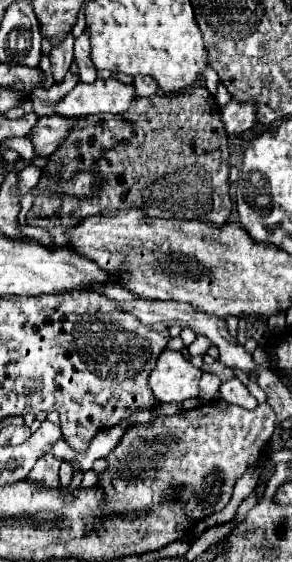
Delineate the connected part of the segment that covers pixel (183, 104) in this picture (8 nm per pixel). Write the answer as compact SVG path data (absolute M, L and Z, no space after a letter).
M201 86L177 94L137 98L123 116L99 114L81 118L71 136L51 154L43 170L59 174L65 180L77 170L91 170L105 180L101 194L95 194L93 200L35 198L27 214L27 224L47 228L57 248L69 246L67 228L77 226L83 218L93 214L139 208L151 218L207 220L213 226L223 226L233 206L227 182L227 134L221 126L219 106L213 94Z

